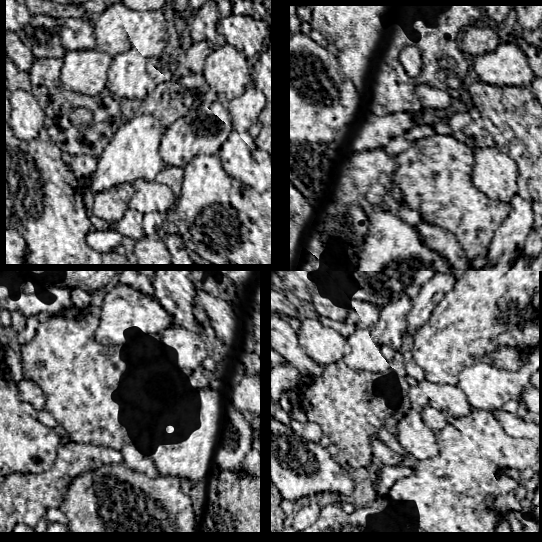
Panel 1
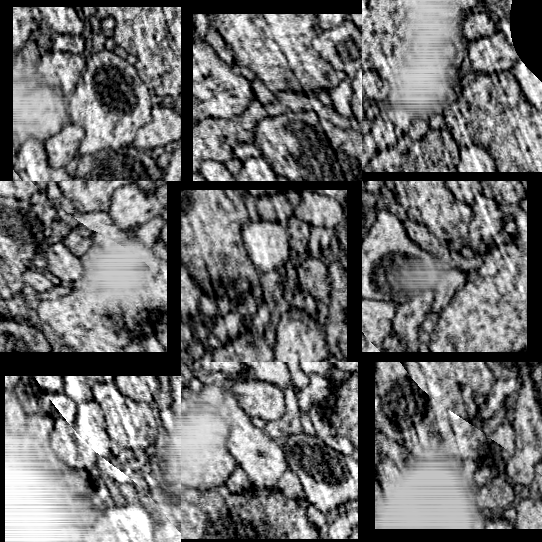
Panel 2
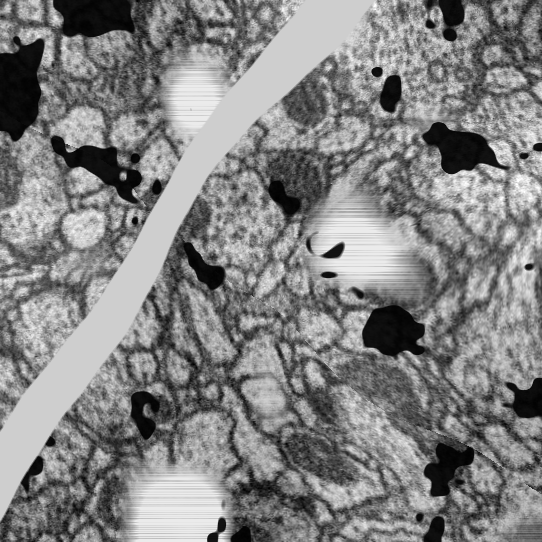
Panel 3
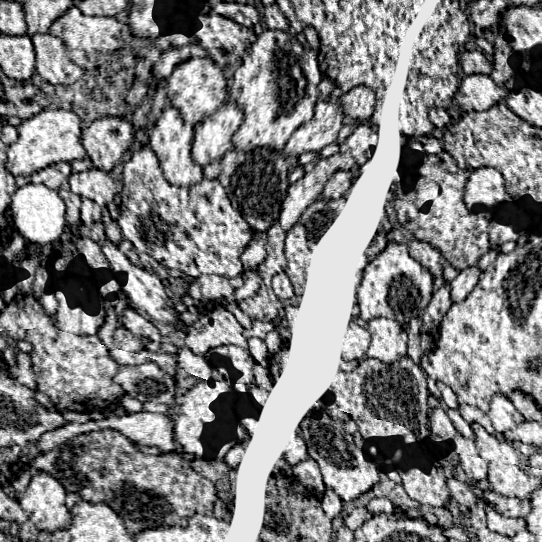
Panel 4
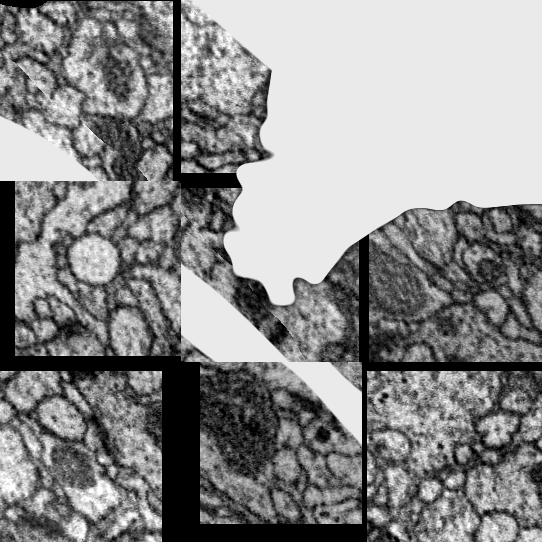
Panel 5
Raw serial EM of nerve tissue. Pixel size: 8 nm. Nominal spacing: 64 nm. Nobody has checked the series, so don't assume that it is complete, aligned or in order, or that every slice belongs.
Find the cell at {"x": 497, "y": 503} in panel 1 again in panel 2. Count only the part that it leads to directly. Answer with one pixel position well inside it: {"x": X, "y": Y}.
{"x": 113, "y": 304}

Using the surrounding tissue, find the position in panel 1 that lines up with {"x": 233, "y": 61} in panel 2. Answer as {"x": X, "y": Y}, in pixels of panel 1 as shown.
{"x": 48, "y": 410}

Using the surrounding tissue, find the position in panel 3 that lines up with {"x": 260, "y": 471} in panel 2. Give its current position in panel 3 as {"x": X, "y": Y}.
{"x": 260, "y": 468}

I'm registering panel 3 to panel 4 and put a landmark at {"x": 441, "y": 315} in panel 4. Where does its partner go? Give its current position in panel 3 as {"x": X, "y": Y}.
{"x": 456, "y": 315}

